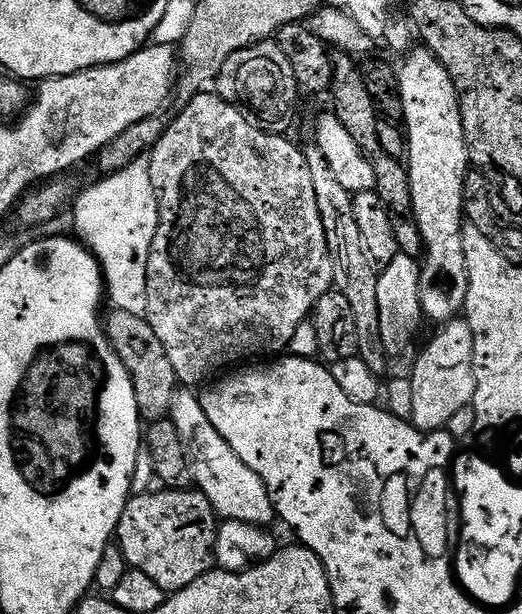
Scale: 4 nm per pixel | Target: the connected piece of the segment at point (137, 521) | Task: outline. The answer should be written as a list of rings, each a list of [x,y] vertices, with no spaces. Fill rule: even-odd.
[[[167,487],[157,494],[143,492],[130,495],[117,523],[115,544],[125,555],[128,567],[143,570],[143,574],[153,579],[166,594],[178,592],[183,586],[187,586],[187,582],[195,582],[195,578],[209,571],[214,563],[213,547],[217,538],[218,523],[219,517],[214,512],[211,502],[196,487]]]

